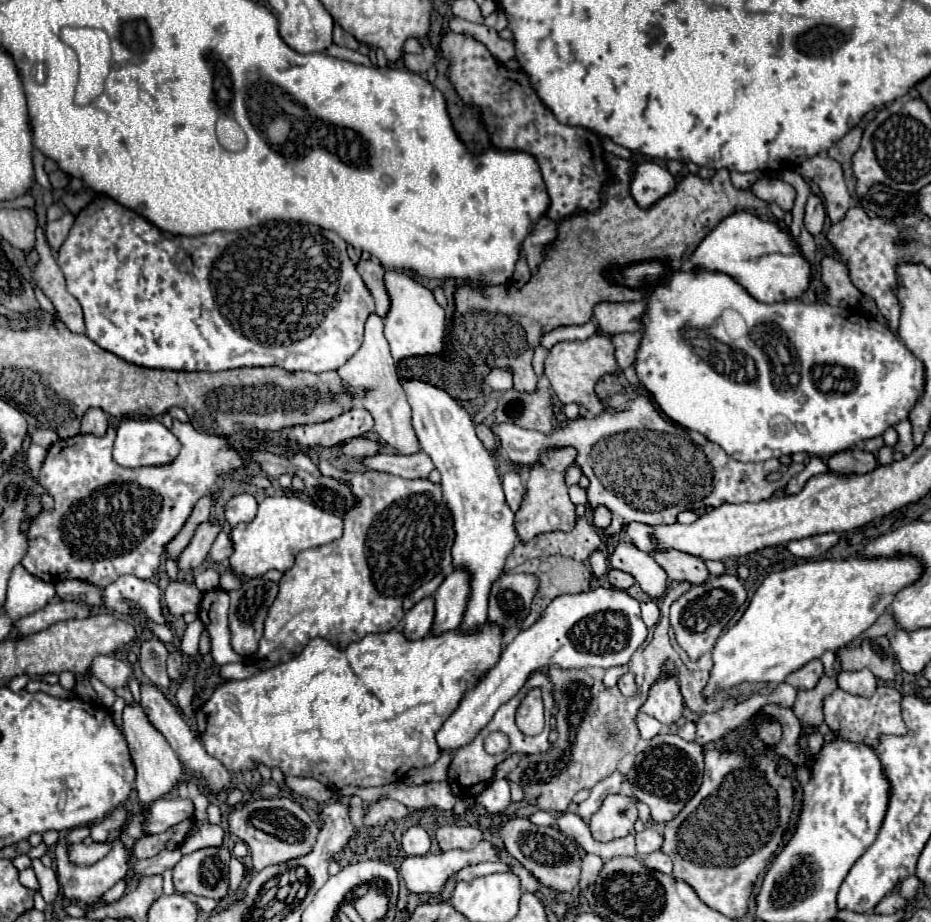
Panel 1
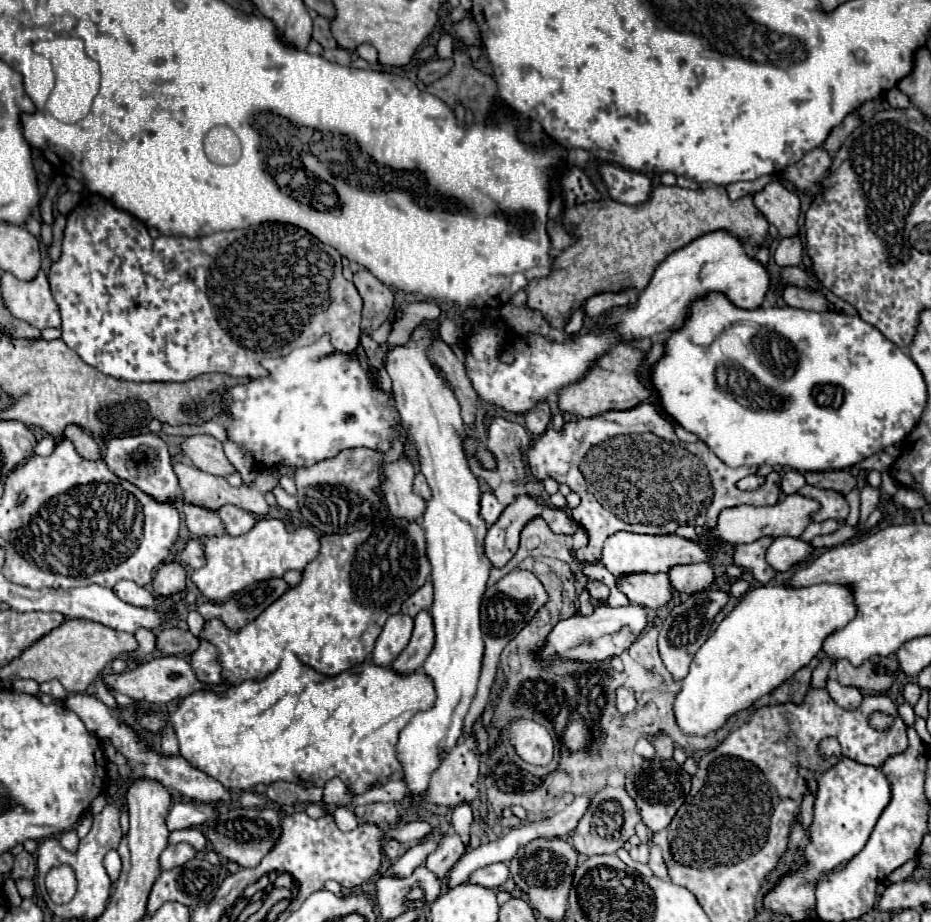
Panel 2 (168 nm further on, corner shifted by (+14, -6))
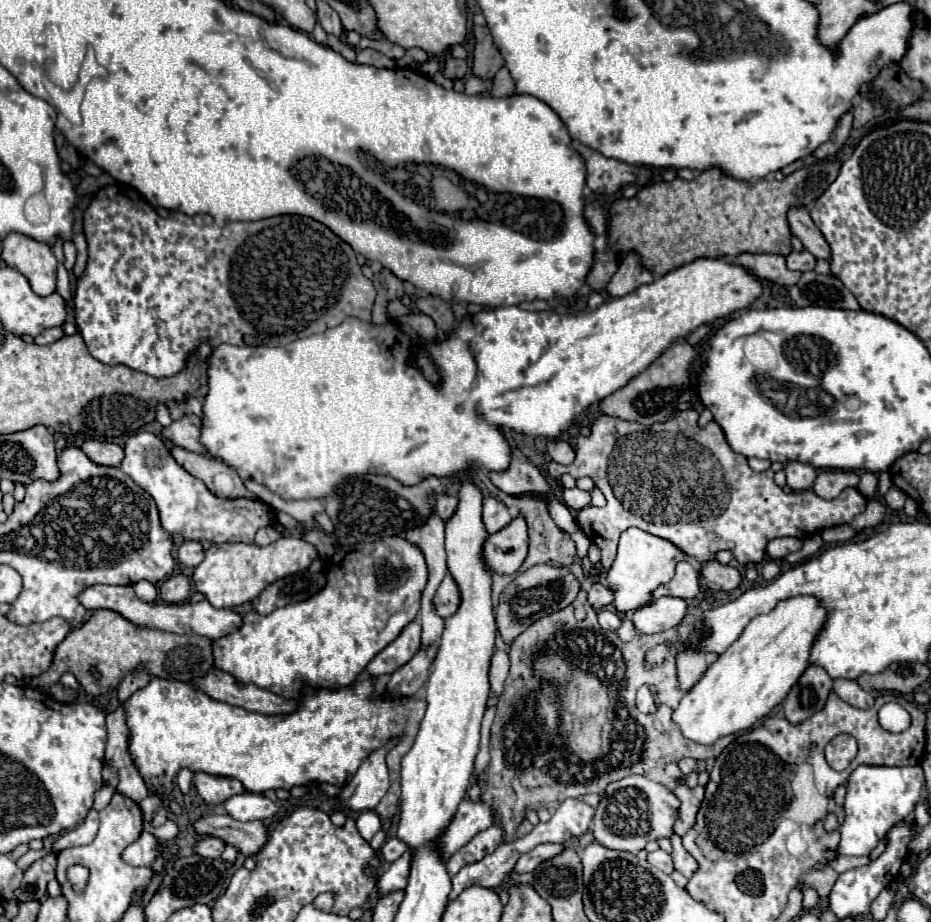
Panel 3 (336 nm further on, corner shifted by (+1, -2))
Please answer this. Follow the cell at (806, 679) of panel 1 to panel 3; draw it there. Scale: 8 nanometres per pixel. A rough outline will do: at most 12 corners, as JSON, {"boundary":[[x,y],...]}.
{"boundary":[[810,665],[784,699],[800,723],[820,711],[832,691],[826,669]]}

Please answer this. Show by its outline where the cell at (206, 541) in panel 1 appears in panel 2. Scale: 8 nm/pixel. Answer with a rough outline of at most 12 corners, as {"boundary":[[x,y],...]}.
{"boundary":[[167,563],[153,579],[153,591],[171,597],[185,589],[181,563]]}

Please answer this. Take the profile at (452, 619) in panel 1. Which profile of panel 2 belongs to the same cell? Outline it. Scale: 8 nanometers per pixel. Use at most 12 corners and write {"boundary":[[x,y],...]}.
{"boundary":[[429,611],[415,617],[413,637],[391,665],[399,675],[421,669],[433,649]]}

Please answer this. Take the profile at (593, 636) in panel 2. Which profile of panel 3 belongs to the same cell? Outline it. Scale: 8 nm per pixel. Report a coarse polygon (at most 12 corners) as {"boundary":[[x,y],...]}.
{"boundary":[[660,597],[630,613],[638,635],[678,625],[686,603]]}

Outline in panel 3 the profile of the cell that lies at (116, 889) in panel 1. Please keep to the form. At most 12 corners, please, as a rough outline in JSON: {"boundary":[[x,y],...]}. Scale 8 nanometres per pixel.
{"boundary":[[142,831],[122,859],[128,865],[150,865],[156,857],[156,837]]}

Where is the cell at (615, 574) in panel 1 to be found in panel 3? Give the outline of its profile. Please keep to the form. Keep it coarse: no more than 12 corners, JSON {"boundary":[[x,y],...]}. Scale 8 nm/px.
{"boundary":[[594,583],[588,601],[598,611],[612,605],[614,593]]}

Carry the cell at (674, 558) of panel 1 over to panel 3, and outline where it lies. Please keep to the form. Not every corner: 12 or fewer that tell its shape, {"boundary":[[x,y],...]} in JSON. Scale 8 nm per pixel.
{"boundary":[[716,559],[700,565],[700,579],[712,591],[732,591],[740,571]]}

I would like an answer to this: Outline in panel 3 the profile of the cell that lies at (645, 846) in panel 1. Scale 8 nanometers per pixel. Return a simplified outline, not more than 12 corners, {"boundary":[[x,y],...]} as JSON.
{"boundary":[[662,849],[648,853],[648,863],[664,873],[674,871],[670,855]]}

